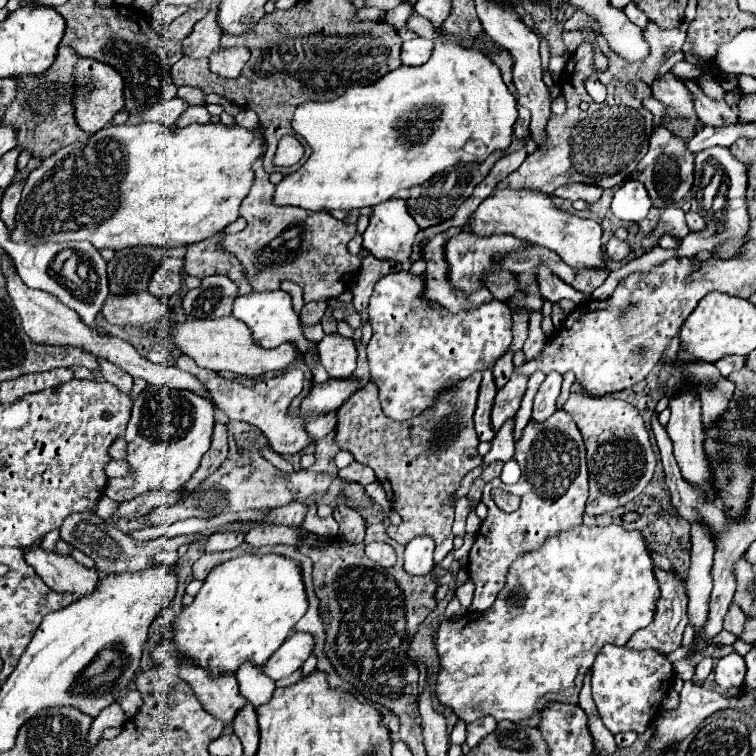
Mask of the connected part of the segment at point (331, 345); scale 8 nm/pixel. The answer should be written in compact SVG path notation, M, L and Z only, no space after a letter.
M325 334L317 346L319 360L331 378L349 378L357 364L357 342L341 334Z

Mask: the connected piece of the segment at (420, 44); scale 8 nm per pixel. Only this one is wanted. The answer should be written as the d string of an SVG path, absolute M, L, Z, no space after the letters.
M415 38L415 40L403 42L403 48L401 48L401 60L403 60L403 64L407 64L407 66L419 66L419 64L423 64L423 62L429 60L431 50L433 50L431 40Z

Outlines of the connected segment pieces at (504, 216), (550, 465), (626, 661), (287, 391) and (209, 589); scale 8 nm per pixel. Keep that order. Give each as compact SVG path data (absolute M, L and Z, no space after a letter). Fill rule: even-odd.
M499 186L471 214L467 226L471 228L471 232L475 232L479 236L509 232L523 240L531 240L535 246L545 246L545 248L557 252L575 270L601 268L607 264L605 254L603 254L603 242L601 242L601 234L603 234L601 224L597 224L595 220L579 218L579 216L559 210L553 204L551 196L547 196L539 190Z
M559 408L545 422L529 420L521 438L517 440L515 460L523 472L517 484L507 486L493 478L483 488L481 502L487 504L489 514L475 534L475 544L469 552L469 578L475 582L475 596L469 610L475 612L491 608L507 582L507 572L515 558L523 556L523 552L527 554L531 550L539 550L553 534L561 534L579 526L585 512L589 494L585 442L569 412ZM491 488L503 488L521 496L521 506L515 512L503 512L497 504L493 504Z
M605 644L593 664L593 700L605 728L611 734L637 730L643 734L651 720L661 712L661 700L673 686L673 666L657 650L629 650L625 646Z
M181 354L175 364L181 370L185 370L185 372L193 374L195 378L199 378L199 382L205 386L209 398L213 400L213 404L217 408L225 410L229 420L243 420L243 422L249 422L249 424L257 426L265 434L265 438L269 440L269 446L275 452L279 452L279 454L295 454L295 452L301 452L311 442L311 438L307 436L307 432L303 428L303 420L287 416L287 408L289 408L291 400L303 388L303 372L301 370L291 368L291 370L285 370L283 374L279 374L275 378L259 380L253 386L245 386L245 384L239 384L235 380L225 380L225 378L221 378L219 374L215 374L211 370L199 368L195 364L195 360L191 360L185 354Z
M243 554L213 568L193 604L183 608L171 629L163 633L151 658L159 666L173 666L173 654L181 652L213 674L235 672L247 660L253 664L267 662L265 674L279 680L295 672L313 652L313 634L293 632L307 608L299 562L281 554Z

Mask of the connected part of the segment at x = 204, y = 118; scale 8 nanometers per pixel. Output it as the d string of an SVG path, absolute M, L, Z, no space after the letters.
M189 106L187 112L183 112L183 118L177 120L177 126L189 126L189 124L209 124L211 116L205 106Z

